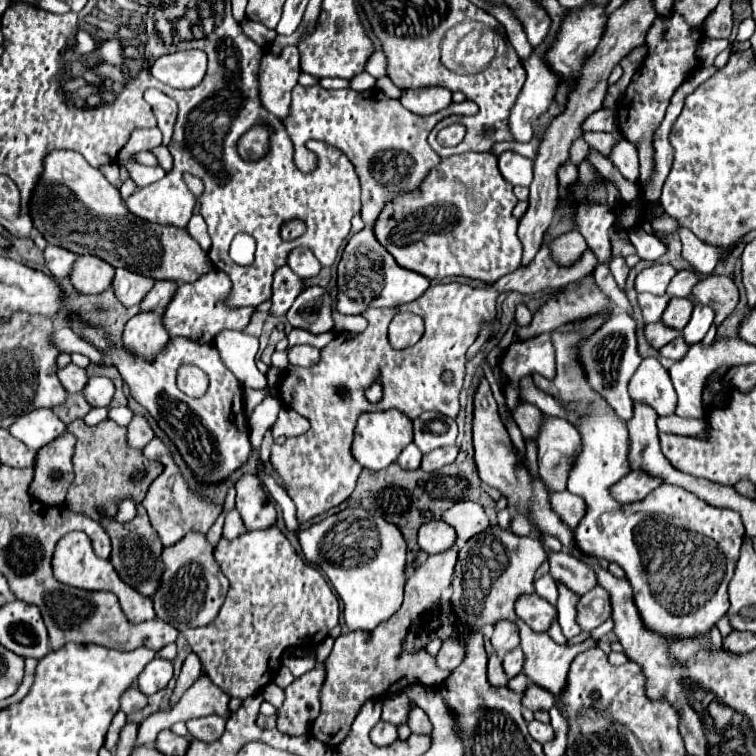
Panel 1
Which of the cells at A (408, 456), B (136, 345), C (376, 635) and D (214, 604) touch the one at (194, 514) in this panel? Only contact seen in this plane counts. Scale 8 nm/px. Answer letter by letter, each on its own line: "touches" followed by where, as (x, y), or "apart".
A: apart
B: apart
C: apart
D: touches (185, 535)

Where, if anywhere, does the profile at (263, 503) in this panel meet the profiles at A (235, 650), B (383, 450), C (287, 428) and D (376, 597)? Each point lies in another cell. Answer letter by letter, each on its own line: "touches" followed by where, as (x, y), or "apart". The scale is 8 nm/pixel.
A: touches (260, 529)
B: apart
C: apart
D: touches (261, 483)

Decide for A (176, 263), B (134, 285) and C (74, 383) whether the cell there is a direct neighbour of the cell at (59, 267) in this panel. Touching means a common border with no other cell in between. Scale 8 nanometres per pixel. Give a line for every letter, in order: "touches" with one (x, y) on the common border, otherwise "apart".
A: touches (64, 248)
B: apart
C: apart

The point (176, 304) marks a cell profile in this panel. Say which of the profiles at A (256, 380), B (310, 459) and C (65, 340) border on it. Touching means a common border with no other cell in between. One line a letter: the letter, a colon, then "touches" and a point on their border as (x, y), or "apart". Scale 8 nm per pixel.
A: touches (226, 329)
B: apart
C: apart

